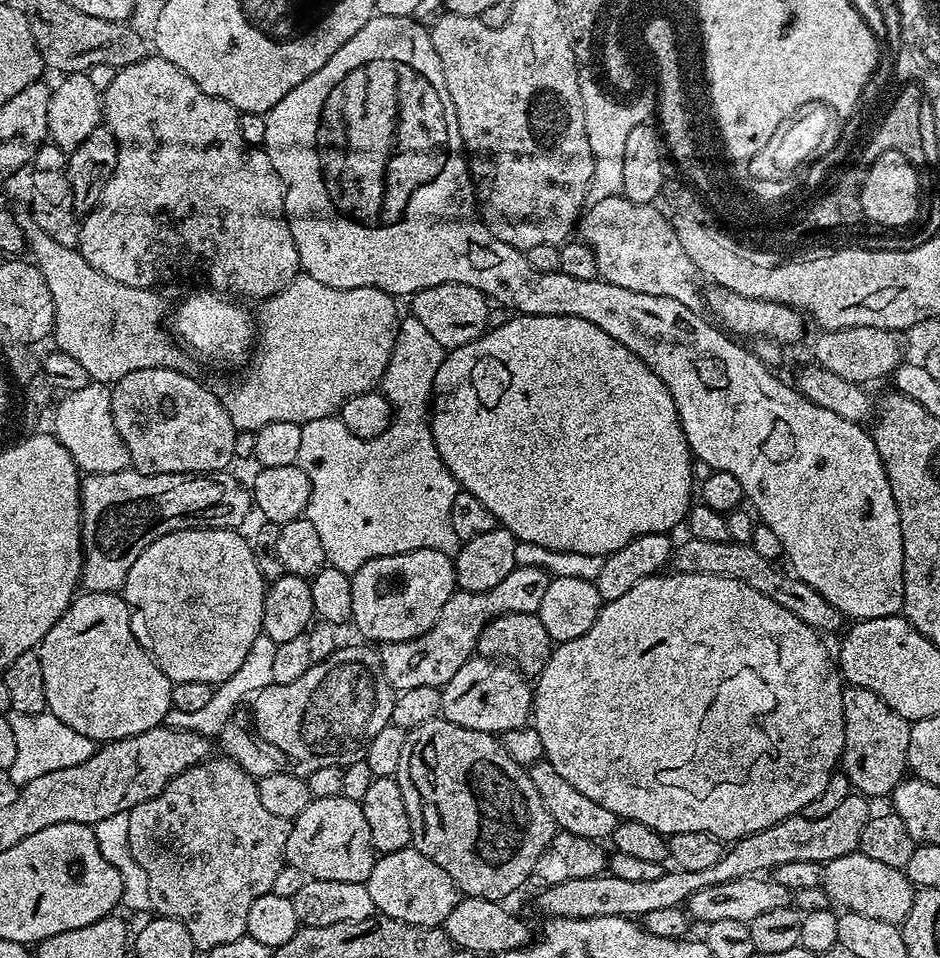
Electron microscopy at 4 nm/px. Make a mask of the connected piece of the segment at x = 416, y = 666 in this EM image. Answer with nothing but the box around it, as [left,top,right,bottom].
[379,566,550,693]

